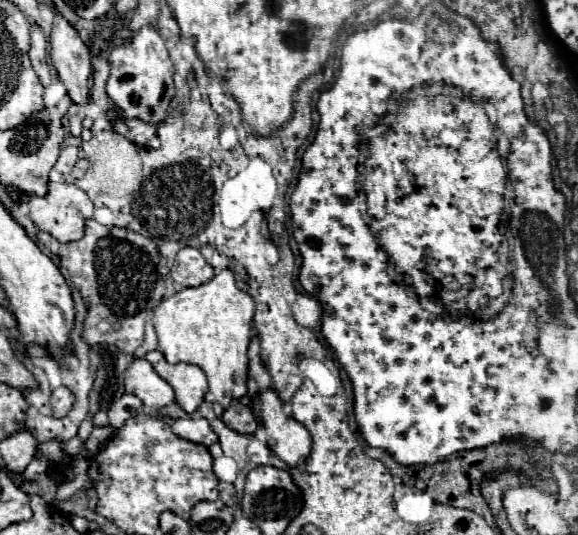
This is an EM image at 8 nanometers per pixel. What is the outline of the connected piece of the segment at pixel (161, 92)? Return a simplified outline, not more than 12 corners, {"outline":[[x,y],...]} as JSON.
{"outline":[[154,27],[110,53],[106,93],[122,111],[116,117],[164,121],[174,97],[164,39]]}

